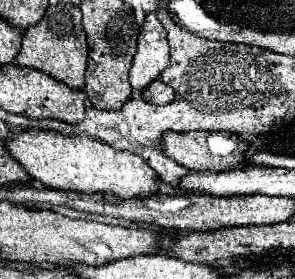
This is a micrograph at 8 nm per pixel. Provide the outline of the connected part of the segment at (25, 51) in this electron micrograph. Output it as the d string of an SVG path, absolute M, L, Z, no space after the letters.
M58 3L50 5L44 17L36 25L24 31L22 49L16 57L16 63L22 67L46 71L48 75L66 83L72 89L82 89L86 59L88 59L88 45L86 45L86 33L82 29L82 13L74 3Z

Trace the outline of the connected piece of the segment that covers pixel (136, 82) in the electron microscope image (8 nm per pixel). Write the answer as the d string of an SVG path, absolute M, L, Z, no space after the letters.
M156 11L148 13L144 25L140 27L138 49L130 67L132 89L142 91L146 85L158 79L160 73L166 69L168 61L170 61L170 55L168 55L166 29L162 27Z

